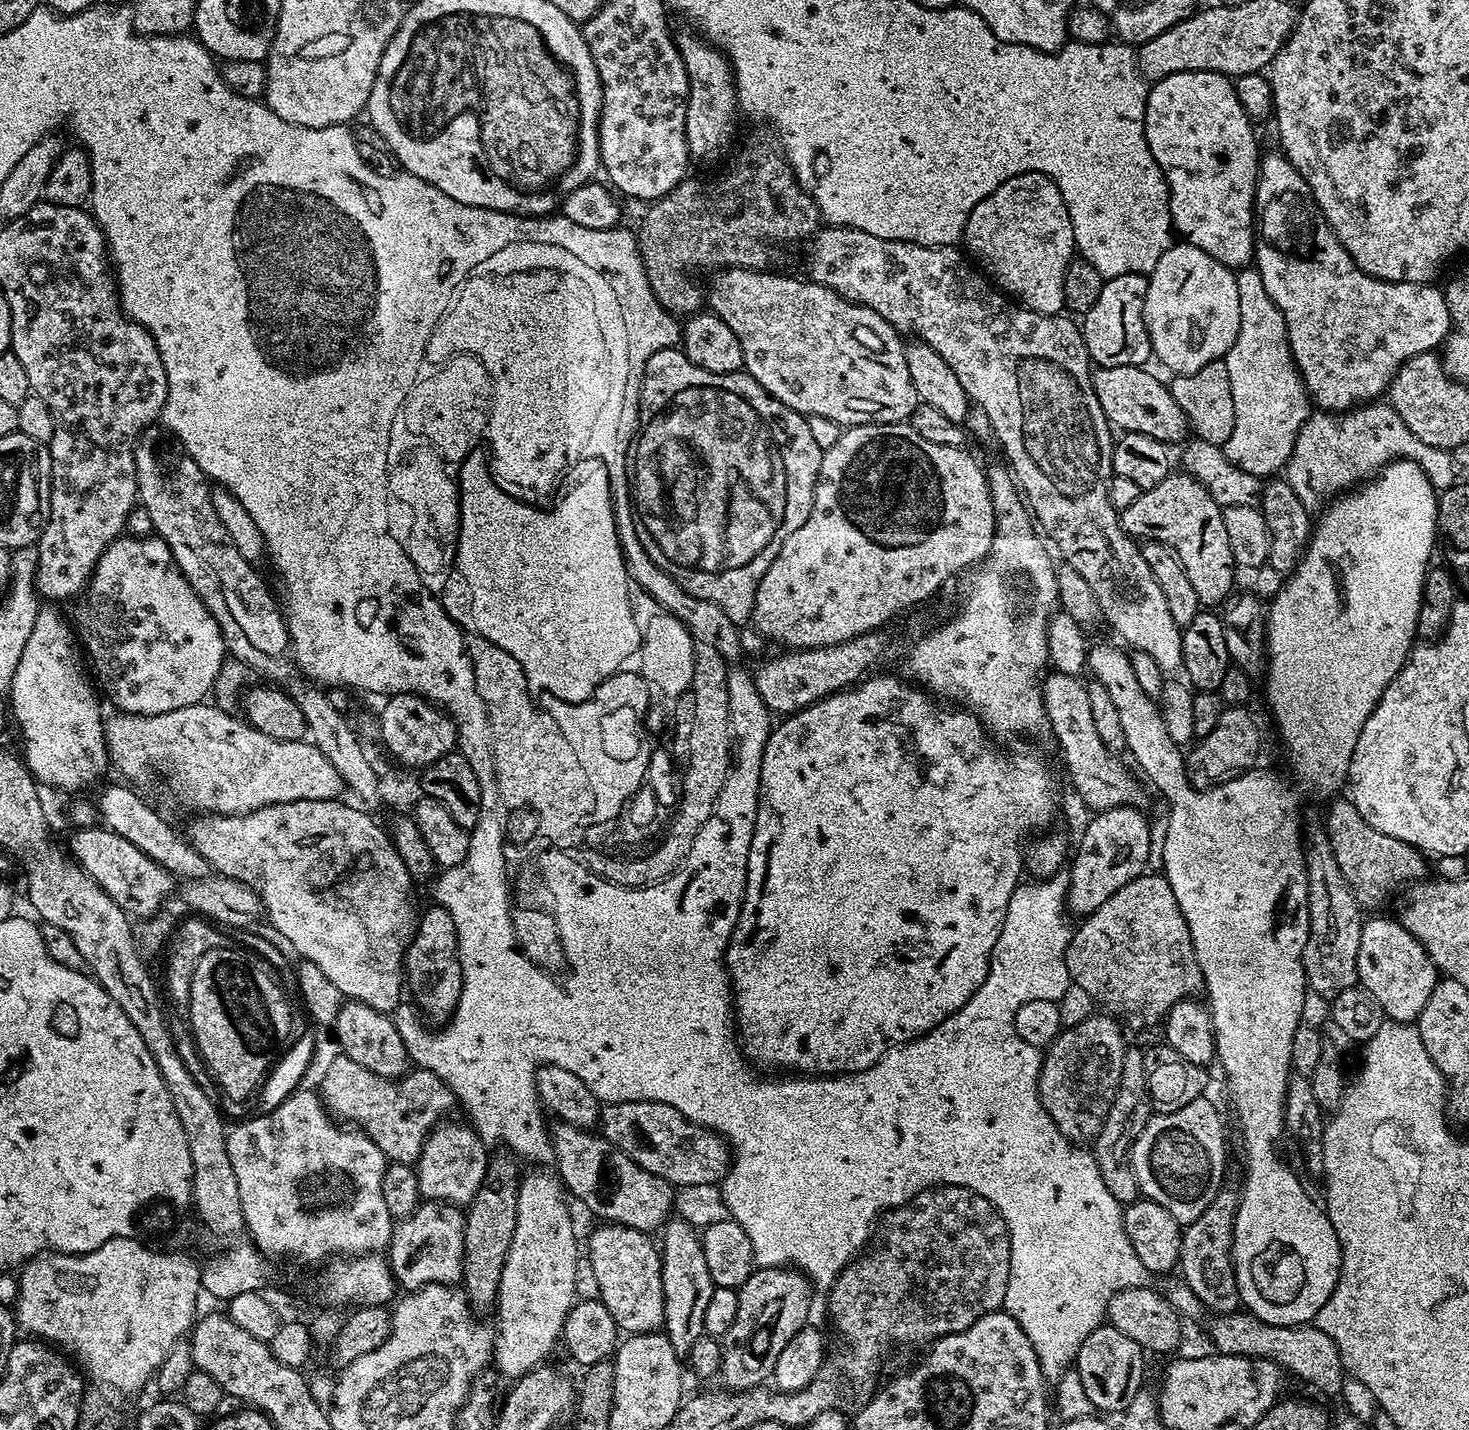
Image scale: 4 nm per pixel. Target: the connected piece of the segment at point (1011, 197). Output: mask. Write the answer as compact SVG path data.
M1040 172L1018 174L1002 182L994 194L986 194L986 198L982 198L982 202L970 210L962 244L967 255L982 269L983 275L1013 301L1043 316L1058 316L1065 311L1066 270L1077 255L1074 226L1070 222L1070 210L1066 210L1066 202L1058 186L1048 176Z

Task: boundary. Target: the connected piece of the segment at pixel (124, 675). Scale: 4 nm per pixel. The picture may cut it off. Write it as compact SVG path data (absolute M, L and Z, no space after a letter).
M121 534L101 554L96 563L96 569L93 570L92 577L88 580L88 587L84 589L82 595L79 597L78 603L80 605L76 608L76 620L74 619L74 628L78 633L79 643L82 645L87 659L90 661L90 668L94 676L94 671L96 671L97 677L95 676L95 679L98 681L98 684L98 679L100 679L101 685L99 684L99 687L102 689L102 692L102 687L104 687L105 694L116 703L115 707L119 711L129 712L135 716L153 716L154 714L166 714L170 710L182 710L182 706L199 704L207 697L204 696L207 692L209 695L215 689L220 667L224 665L226 659L224 639L220 633L218 622L210 614L210 610L206 610L202 598L198 598L198 594L190 586L190 582L186 582L182 570L176 567L176 562L172 558L172 552L168 549L164 540L155 534L147 534L148 536L128 535Z

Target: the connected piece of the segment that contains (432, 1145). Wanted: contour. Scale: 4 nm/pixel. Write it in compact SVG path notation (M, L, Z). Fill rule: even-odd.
M453 1118L437 1123L428 1133L414 1167L420 1180L420 1194L424 1200L442 1200L446 1204L467 1206L478 1194L484 1174L488 1169L490 1151L471 1123L459 1124Z

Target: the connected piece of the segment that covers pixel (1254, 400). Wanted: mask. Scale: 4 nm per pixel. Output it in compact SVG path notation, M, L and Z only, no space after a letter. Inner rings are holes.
M1254 266L1241 268L1236 272L1236 281L1240 307L1238 338L1234 338L1234 346L1230 346L1222 358L1226 362L1226 371L1230 373L1230 394L1234 394L1234 434L1222 447L1234 466L1255 476L1268 478L1287 465L1298 432L1310 415L1310 397L1292 357L1286 322L1278 306L1274 306L1270 294L1266 294L1266 286L1262 286L1262 274Z

